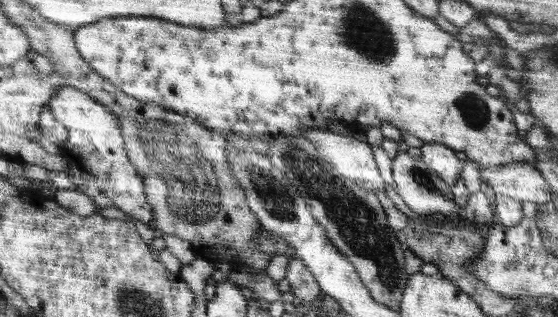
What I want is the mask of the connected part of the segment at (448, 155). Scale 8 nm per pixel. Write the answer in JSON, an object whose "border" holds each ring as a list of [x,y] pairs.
{"border":[[[424,143],[421,147],[422,161],[435,171],[449,186],[455,185],[460,180],[463,172],[463,163],[457,159],[455,150],[441,143]]]}

